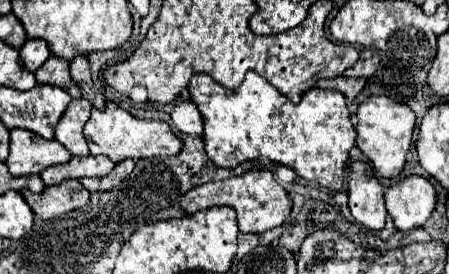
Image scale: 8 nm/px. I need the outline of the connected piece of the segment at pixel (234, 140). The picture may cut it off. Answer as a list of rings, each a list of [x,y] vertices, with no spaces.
[[[248,72],[238,90],[226,90],[210,76],[194,76],[188,90],[204,118],[204,150],[216,166],[236,168],[246,160],[268,158],[290,166],[304,180],[342,190],[344,168],[356,140],[344,94],[312,88],[294,104],[256,72]]]

